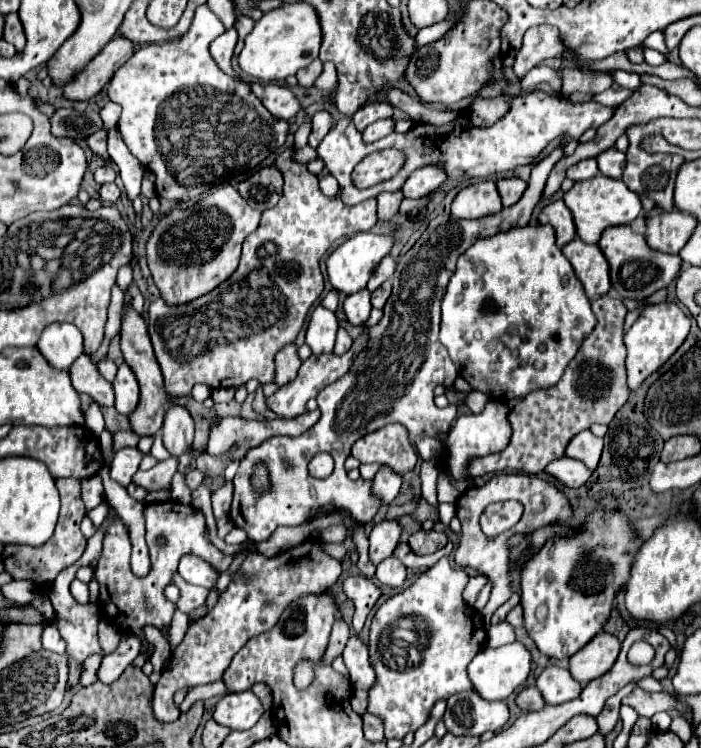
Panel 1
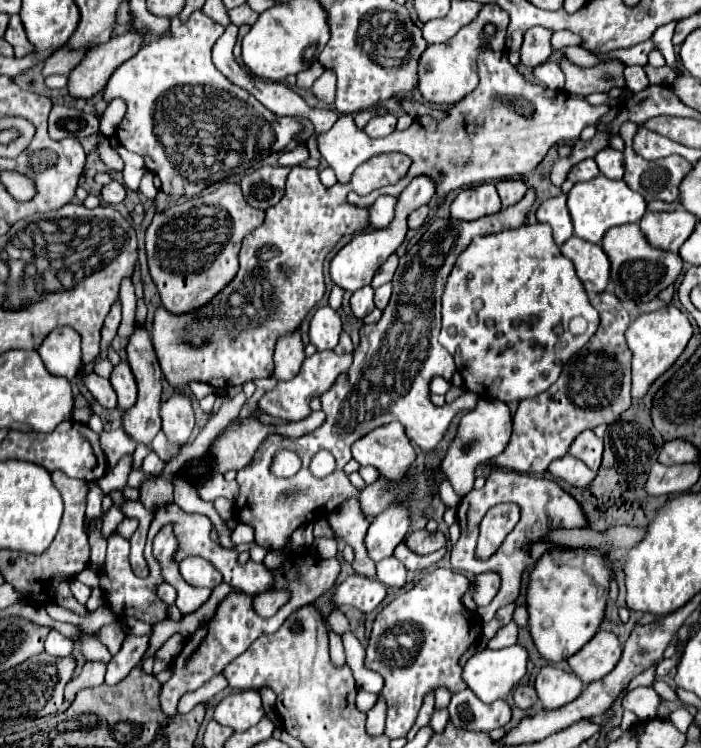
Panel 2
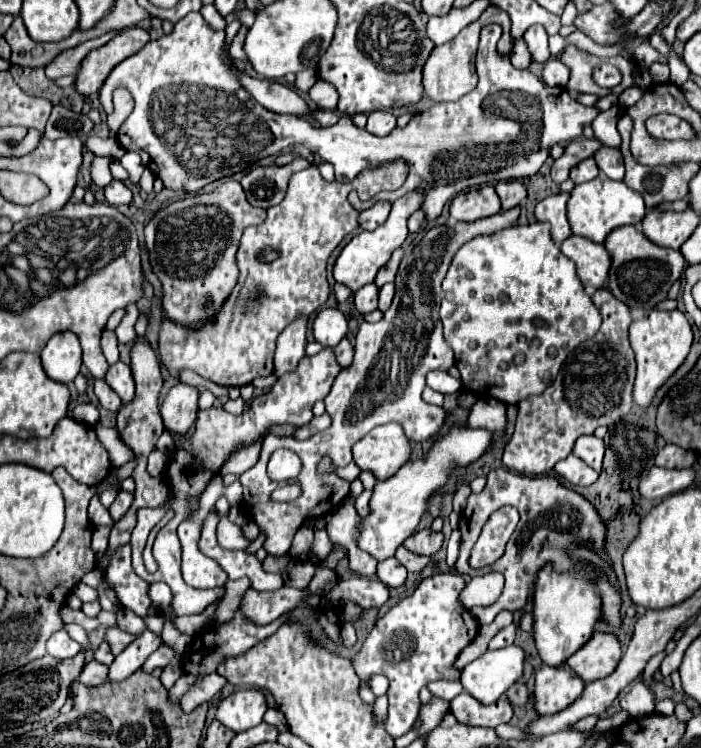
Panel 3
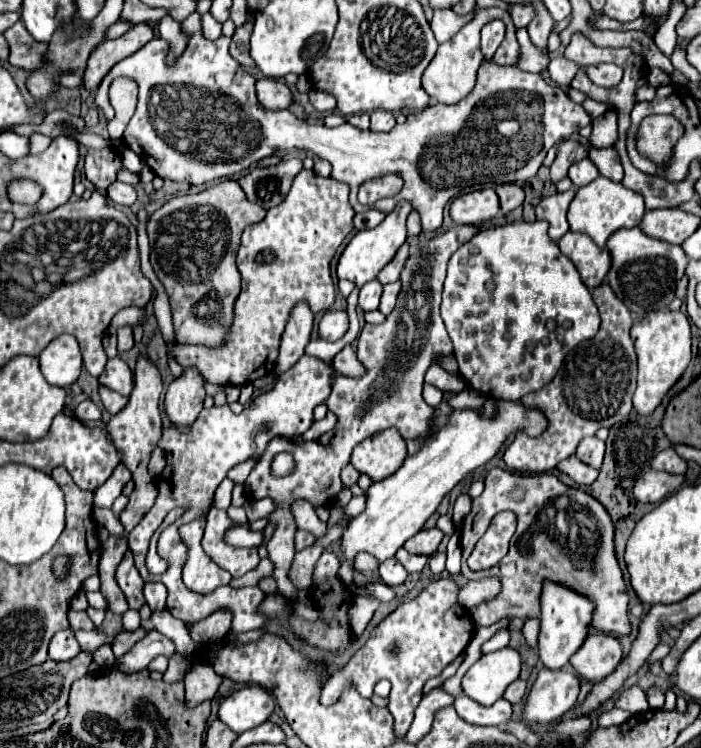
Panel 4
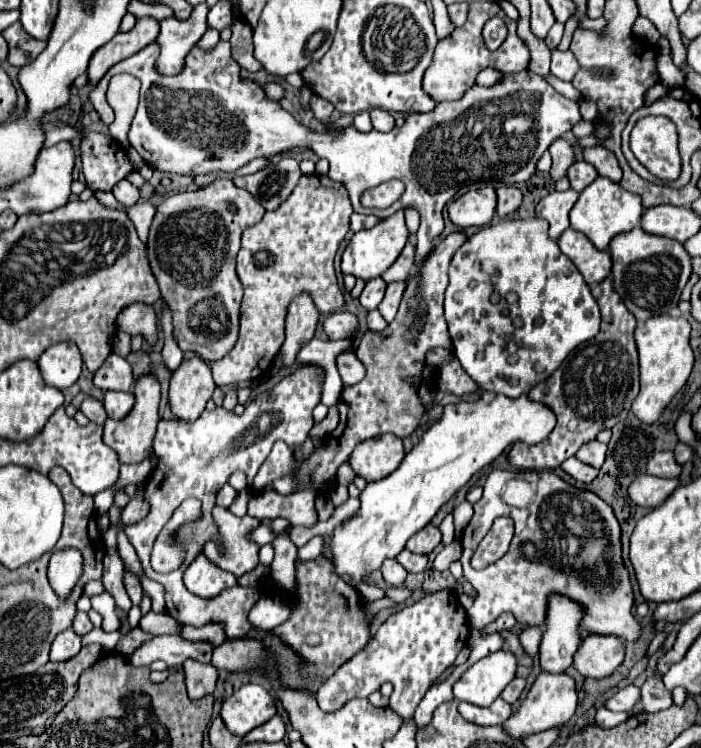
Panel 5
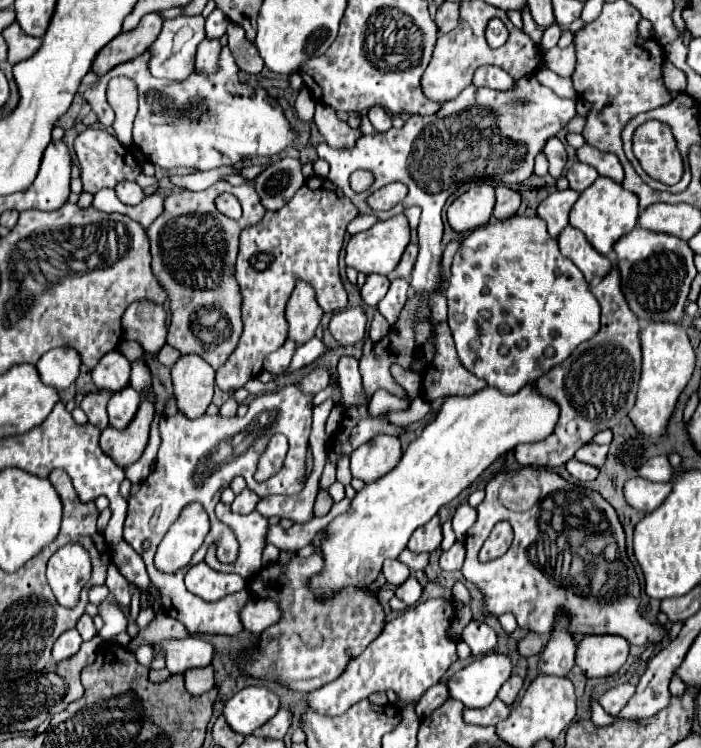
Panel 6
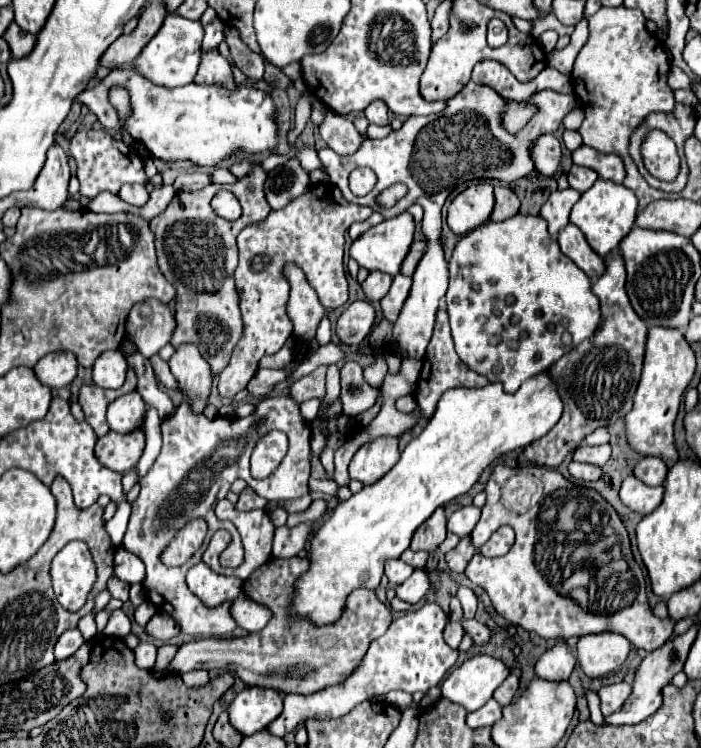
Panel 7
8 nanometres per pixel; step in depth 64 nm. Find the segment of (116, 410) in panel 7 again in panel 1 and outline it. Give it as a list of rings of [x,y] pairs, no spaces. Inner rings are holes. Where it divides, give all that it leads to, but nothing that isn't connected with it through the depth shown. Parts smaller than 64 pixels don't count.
[[[82,354],[70,368],[72,386],[76,392],[84,392],[94,398],[100,406],[114,406],[114,390],[108,380],[104,380],[98,368],[92,364],[90,356]]]

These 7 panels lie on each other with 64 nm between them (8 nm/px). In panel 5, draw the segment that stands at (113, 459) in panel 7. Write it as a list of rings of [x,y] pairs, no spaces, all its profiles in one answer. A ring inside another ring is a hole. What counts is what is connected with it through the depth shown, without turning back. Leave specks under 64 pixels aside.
[[[146,374],[142,378],[136,380],[134,386],[134,394],[136,394],[136,404],[132,408],[132,412],[116,422],[116,420],[106,420],[104,424],[104,444],[114,448],[114,452],[118,454],[120,464],[138,464],[142,462],[148,452],[152,450],[152,440],[156,436],[156,424],[158,424],[158,402],[160,402],[160,384],[152,374]]]

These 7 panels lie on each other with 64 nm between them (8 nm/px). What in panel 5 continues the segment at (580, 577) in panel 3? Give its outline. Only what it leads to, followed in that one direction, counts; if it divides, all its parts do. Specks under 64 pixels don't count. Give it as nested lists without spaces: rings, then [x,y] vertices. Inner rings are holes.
[[[552,596],[548,604],[544,638],[540,644],[540,668],[550,674],[566,672],[572,666],[572,656],[580,646],[578,622],[584,612],[578,604],[564,596]]]

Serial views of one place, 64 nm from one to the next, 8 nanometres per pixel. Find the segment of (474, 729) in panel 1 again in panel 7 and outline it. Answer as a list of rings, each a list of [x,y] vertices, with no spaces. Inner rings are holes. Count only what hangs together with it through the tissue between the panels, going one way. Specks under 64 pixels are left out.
[[[488,700],[480,710],[470,712],[466,716],[466,724],[470,728],[482,728],[482,726],[492,726],[494,722],[498,722],[502,716],[502,706],[496,700]]]

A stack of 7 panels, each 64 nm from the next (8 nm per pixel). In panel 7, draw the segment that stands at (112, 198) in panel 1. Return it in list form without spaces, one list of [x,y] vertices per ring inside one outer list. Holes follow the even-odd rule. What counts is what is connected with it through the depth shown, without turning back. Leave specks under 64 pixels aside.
[[[126,184],[126,186],[120,190],[118,196],[120,196],[124,202],[132,204],[132,206],[144,206],[144,204],[148,202],[148,198],[150,198],[150,194],[148,194],[148,190],[146,190],[144,184]]]

